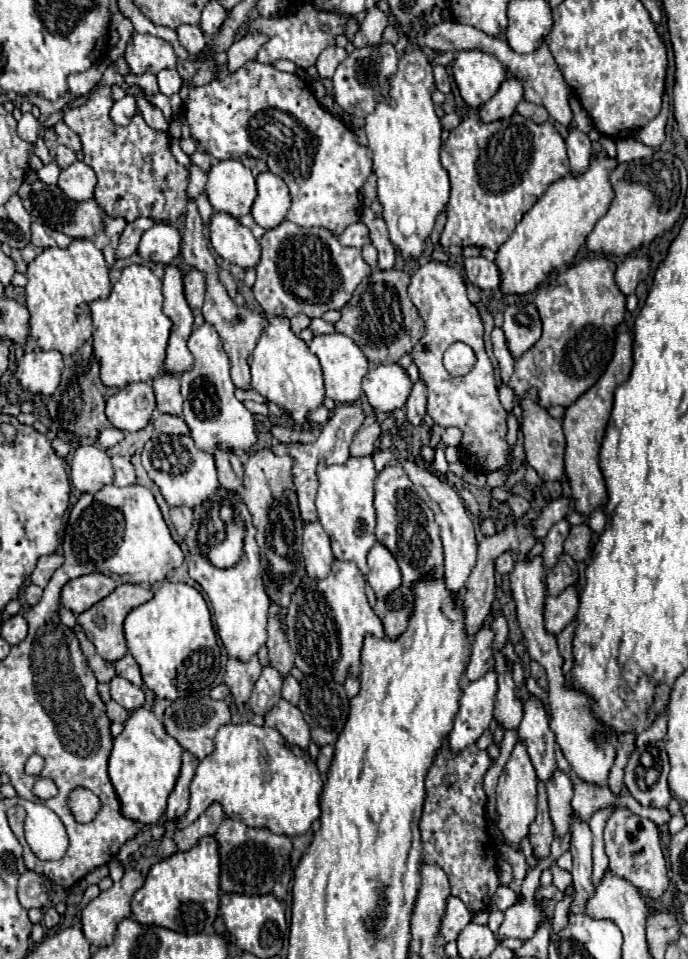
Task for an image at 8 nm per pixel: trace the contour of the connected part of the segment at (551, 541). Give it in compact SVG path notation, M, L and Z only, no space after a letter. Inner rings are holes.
M562 519L562 521L556 523L556 525L550 529L550 533L546 535L546 539L544 539L544 553L542 553L544 569L556 565L556 559L558 559L560 553L562 553L562 543L564 543L564 539L568 537L568 531L570 531L570 525L568 525L566 519Z

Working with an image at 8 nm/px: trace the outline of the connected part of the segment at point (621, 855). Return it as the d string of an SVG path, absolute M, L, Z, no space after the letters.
M616 807L604 827L604 845L606 845L606 855L610 859L608 869L612 869L618 877L624 877L632 885L636 885L642 897L656 901L666 891L670 879L660 849L660 833L654 821L644 819L626 807Z

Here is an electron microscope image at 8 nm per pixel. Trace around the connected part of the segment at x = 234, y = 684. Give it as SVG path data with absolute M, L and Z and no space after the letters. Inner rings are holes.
M256 655L246 663L242 663L238 659L228 659L224 683L228 685L234 703L244 705L250 699L252 687L256 683L256 679L260 677L260 671L262 671L262 665Z

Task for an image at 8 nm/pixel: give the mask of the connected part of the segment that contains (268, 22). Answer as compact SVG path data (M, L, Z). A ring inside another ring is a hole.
M304 1L302 7L298 5L296 11L290 15L290 17L282 17L282 19L254 19L250 23L250 29L248 31L262 31L266 35L270 35L272 41L264 43L264 47L260 49L256 61L260 63L274 63L278 59L288 59L292 61L296 67L312 67L320 55L322 49L326 49L328 45L334 45L334 37L338 33L342 33L342 23L346 21L344 15L340 13L320 13L316 11L316 7L310 3L310 1ZM322 25L328 25L330 31L322 31L320 27Z

